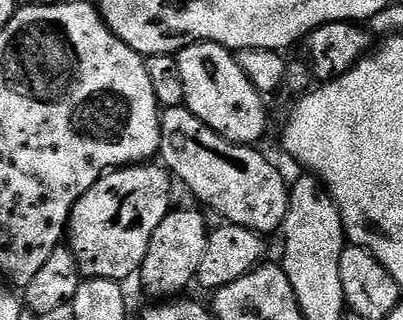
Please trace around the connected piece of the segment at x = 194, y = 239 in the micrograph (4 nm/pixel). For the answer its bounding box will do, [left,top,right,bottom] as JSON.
[138,207,209,296]

